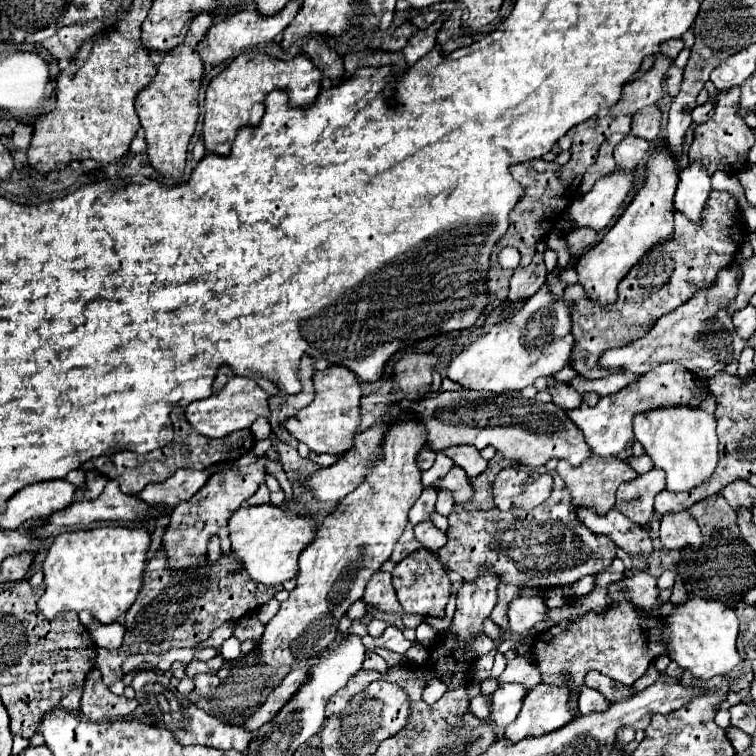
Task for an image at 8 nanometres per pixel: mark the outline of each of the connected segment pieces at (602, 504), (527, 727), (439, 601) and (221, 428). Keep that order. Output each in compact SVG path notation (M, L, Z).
M590 456L588 460L584 460L580 466L572 466L566 460L558 462L556 472L560 474L560 478L566 482L566 488L572 492L572 504L596 504L596 508L600 508L600 512L608 512L614 508L616 502L616 490L622 482L634 480L636 472L628 466L628 462L624 462L622 458L600 458L600 456Z
M538 684L524 698L518 718L506 728L504 738L520 742L528 736L542 736L566 726L576 714L570 710L570 688Z
M420 548L420 550L412 552L410 556L406 556L400 564L396 564L396 568L392 572L392 586L398 594L398 600L404 608L404 612L416 612L422 616L444 618L446 604L452 594L452 590L450 590L452 582L448 578L446 566L438 560L436 554Z
M218 374L212 388L214 388L212 392L220 392L220 394L212 394L210 398L204 398L200 402L192 402L186 406L188 422L202 436L224 438L234 430L250 428L256 422L256 418L270 418L270 410L268 410L270 396L254 380L236 376L236 374Z

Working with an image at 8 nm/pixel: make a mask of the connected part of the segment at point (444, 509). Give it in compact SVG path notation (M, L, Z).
M440 490L438 492L438 500L436 500L436 512L442 516L448 516L452 512L454 500L452 500L452 492L448 490Z

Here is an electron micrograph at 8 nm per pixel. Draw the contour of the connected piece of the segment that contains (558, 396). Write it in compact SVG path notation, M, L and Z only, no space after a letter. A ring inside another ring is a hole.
M554 378L548 380L548 392L552 394L554 404L560 406L562 410L570 410L582 404L582 396L570 384L564 384L564 382L554 384Z

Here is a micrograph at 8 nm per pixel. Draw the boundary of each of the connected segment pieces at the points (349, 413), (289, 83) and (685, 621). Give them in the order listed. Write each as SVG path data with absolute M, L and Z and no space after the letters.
M330 366L314 374L314 400L302 408L294 418L286 420L286 430L300 442L304 442L316 454L340 456L354 446L354 434L360 426L360 382L344 366Z
M256 48L250 52L244 52L236 56L218 76L214 76L206 90L206 102L204 102L204 144L208 152L226 156L230 152L232 140L238 132L238 128L246 124L260 123L265 108L265 97L276 88L288 88L292 96L292 106L310 106L322 84L322 72L314 66L314 62L300 54L292 60L278 60L274 56L262 54Z
M688 598L676 604L668 616L664 616L664 640L670 660L678 662L692 676L708 680L714 676L726 676L740 664L740 654L736 650L738 636L738 616L732 608L716 600Z

